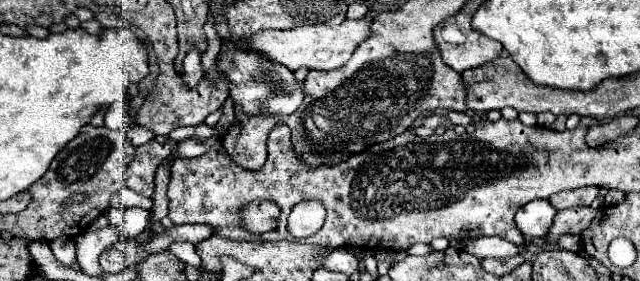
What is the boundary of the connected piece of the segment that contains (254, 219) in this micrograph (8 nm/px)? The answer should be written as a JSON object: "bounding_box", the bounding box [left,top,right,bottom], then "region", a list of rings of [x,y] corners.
{"bounding_box":[237,201,281,233],"region":[[[253,201],[245,207],[237,209],[239,223],[249,233],[267,233],[277,227],[277,219],[281,215],[281,209],[273,201]]]}

